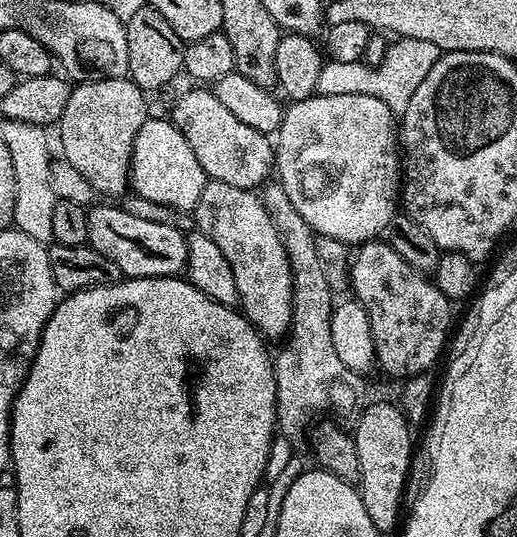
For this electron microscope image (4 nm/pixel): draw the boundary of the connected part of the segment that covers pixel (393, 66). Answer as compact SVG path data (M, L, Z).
M395 37L378 66L372 66L365 60L352 64L323 61L320 77L316 80L316 91L324 96L376 96L376 100L384 100L384 104L388 104L395 116L400 116L408 108L416 88L420 88L420 82L428 76L428 72L432 72L439 53L436 44L428 40Z

